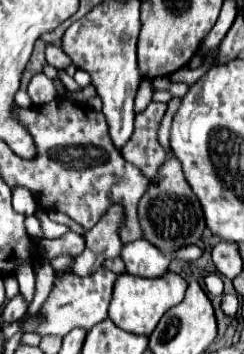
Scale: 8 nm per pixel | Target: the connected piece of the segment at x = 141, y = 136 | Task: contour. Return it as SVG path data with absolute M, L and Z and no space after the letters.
M152 101L136 115L136 127L130 141L120 149L122 157L136 165L148 179L156 179L160 165L172 157L172 151L158 141L158 127L166 113L166 103Z

